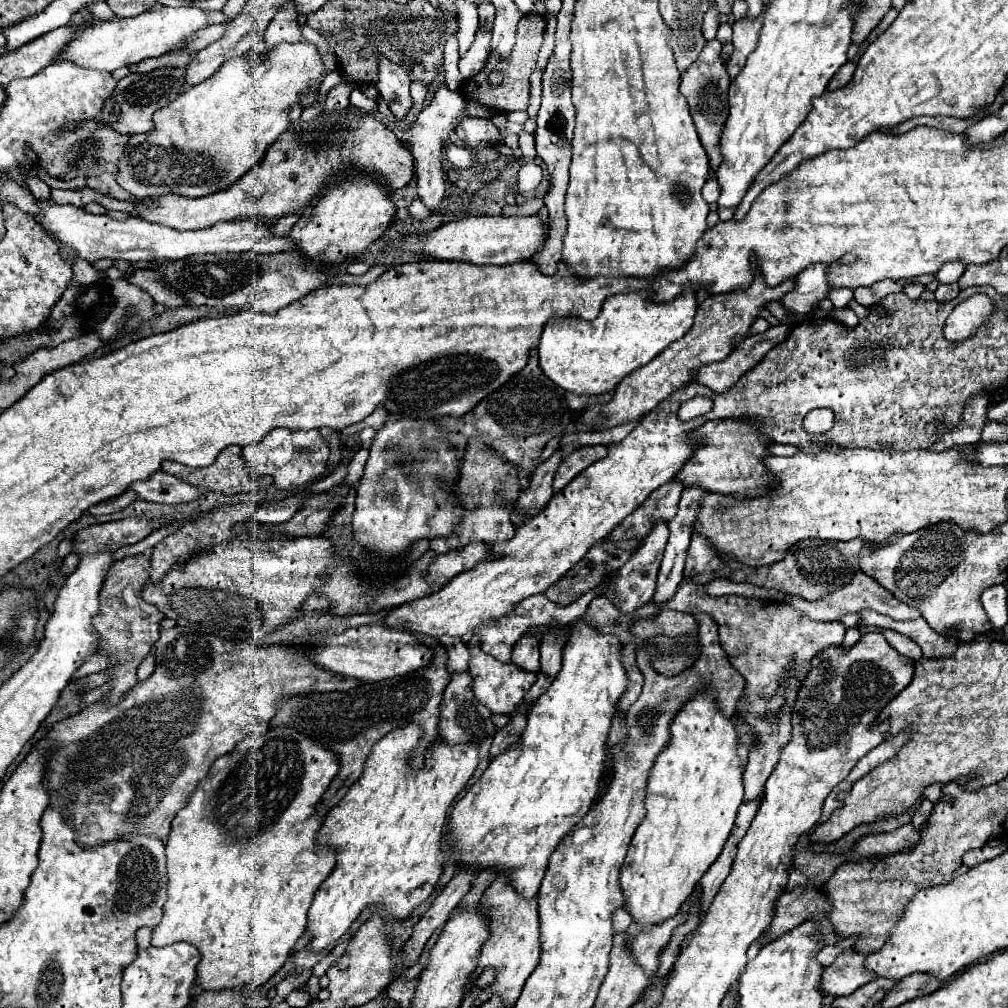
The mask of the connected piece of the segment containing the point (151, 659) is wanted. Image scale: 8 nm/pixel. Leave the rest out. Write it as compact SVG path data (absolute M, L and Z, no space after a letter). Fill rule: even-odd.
M149 653L149 655L143 659L143 663L139 665L139 669L137 669L137 679L143 681L143 679L147 679L153 671L155 671L155 655Z

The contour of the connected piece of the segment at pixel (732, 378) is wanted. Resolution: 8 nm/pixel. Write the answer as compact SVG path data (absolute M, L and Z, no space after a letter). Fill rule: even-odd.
M787 325L769 327L761 335L751 335L727 359L699 367L693 381L707 385L713 393L723 393L737 383L739 377L747 373L747 369L751 369L775 343L781 343L783 337L787 337Z

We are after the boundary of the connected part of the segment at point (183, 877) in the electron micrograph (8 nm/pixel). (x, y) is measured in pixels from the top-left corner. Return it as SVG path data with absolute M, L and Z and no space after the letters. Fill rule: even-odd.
M269 729L269 733L261 735L261 737L249 735L247 739L237 743L235 751L219 757L213 763L209 775L203 779L203 783L199 783L199 787L195 789L195 795L191 795L187 807L183 807L177 813L177 817L173 819L171 833L169 833L167 843L165 843L167 901L165 901L165 907L163 907L163 919L153 929L151 945L153 947L165 947L165 945L173 945L177 941L187 941L187 943L195 945L201 953L195 983L201 989L223 991L223 989L237 989L237 987L243 987L243 985L255 985L255 987L263 985L267 979L271 979L283 967L283 963L287 961L293 945L303 935L305 925L307 925L307 911L313 903L313 897L315 897L319 885L327 879L327 875L335 867L335 853L329 851L329 849L321 849L315 843L315 835L317 835L317 831L323 823L323 819L319 819L315 815L315 807L317 807L323 791L327 789L327 783L331 783L331 779L335 777L335 767L339 767L339 765L335 763L335 759L331 759L331 755L327 755L319 747L319 743L311 743L311 739L307 739L305 735L299 735L297 731Z

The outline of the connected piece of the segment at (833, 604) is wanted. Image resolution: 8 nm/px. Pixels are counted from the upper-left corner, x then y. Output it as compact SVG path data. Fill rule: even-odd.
M861 571L855 573L855 577L851 579L849 585L845 585L845 587L841 587L841 589L829 593L829 595L823 597L823 599L807 601L807 599L799 597L799 595L777 593L777 595L775 595L775 601L777 601L777 603L789 603L789 605L797 607L799 611L803 611L803 613L805 613L809 619L813 619L813 621L837 621L837 619L841 619L845 613L859 613L859 611L863 611L863 609L873 609L873 611L883 613L883 615L889 615L891 619L897 619L897 621L907 621L907 619L915 619L915 617L921 615L915 607L901 603L901 601L895 599L887 589L883 589L881 585L877 585L875 579L871 579L869 575L865 575L865 573L861 573Z

